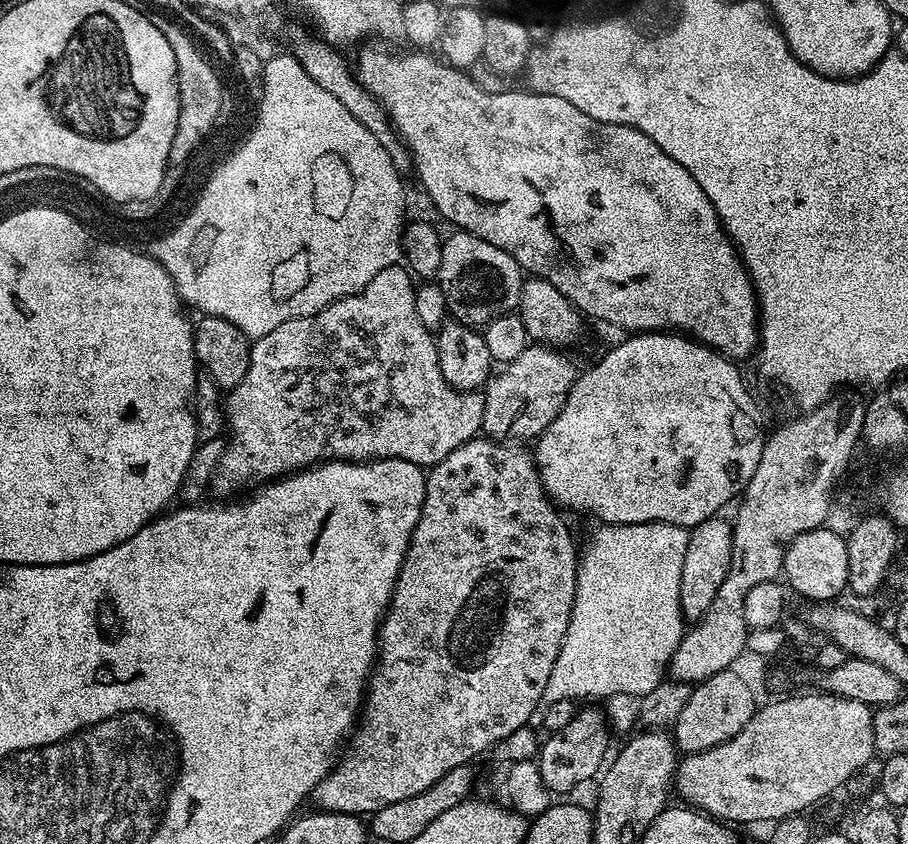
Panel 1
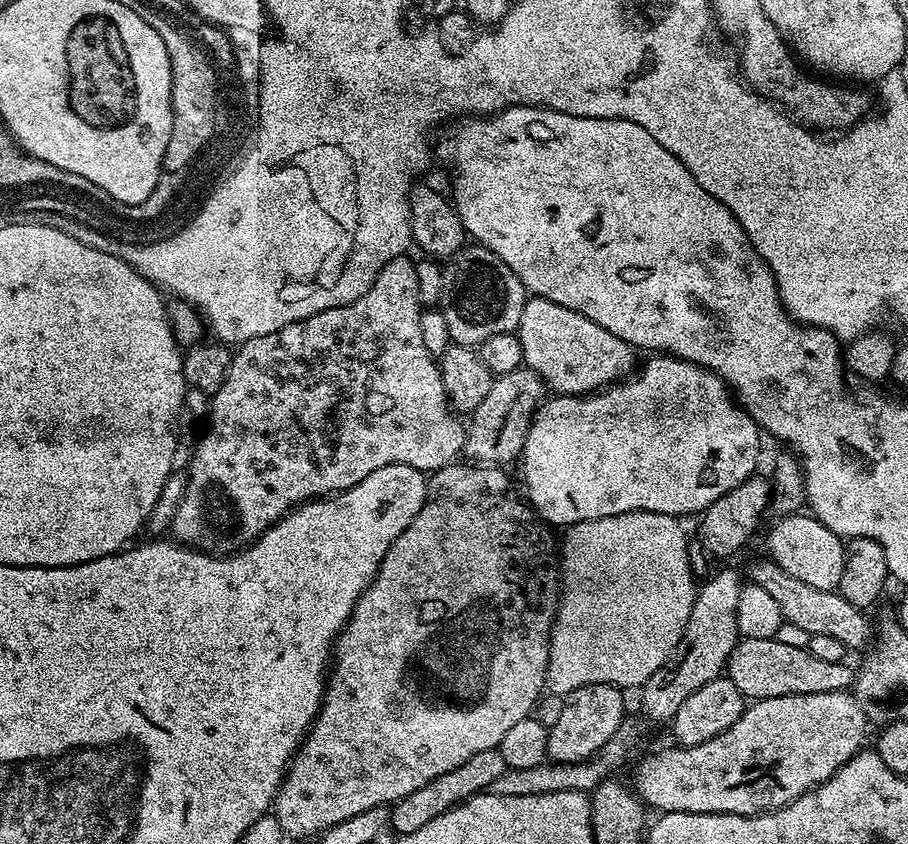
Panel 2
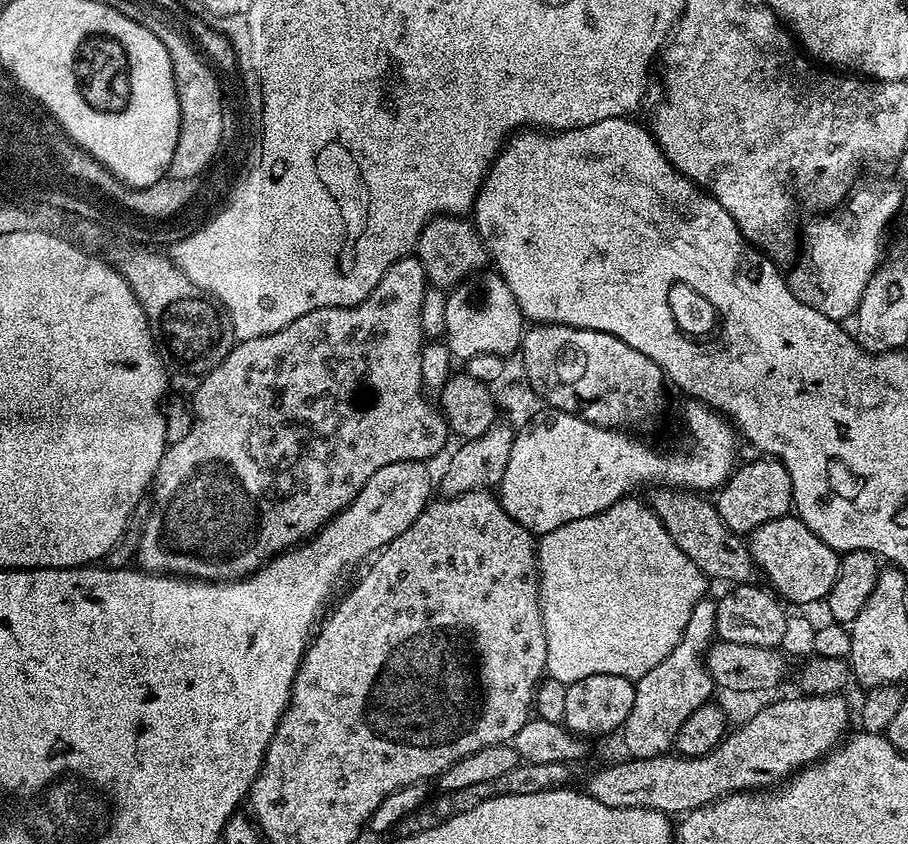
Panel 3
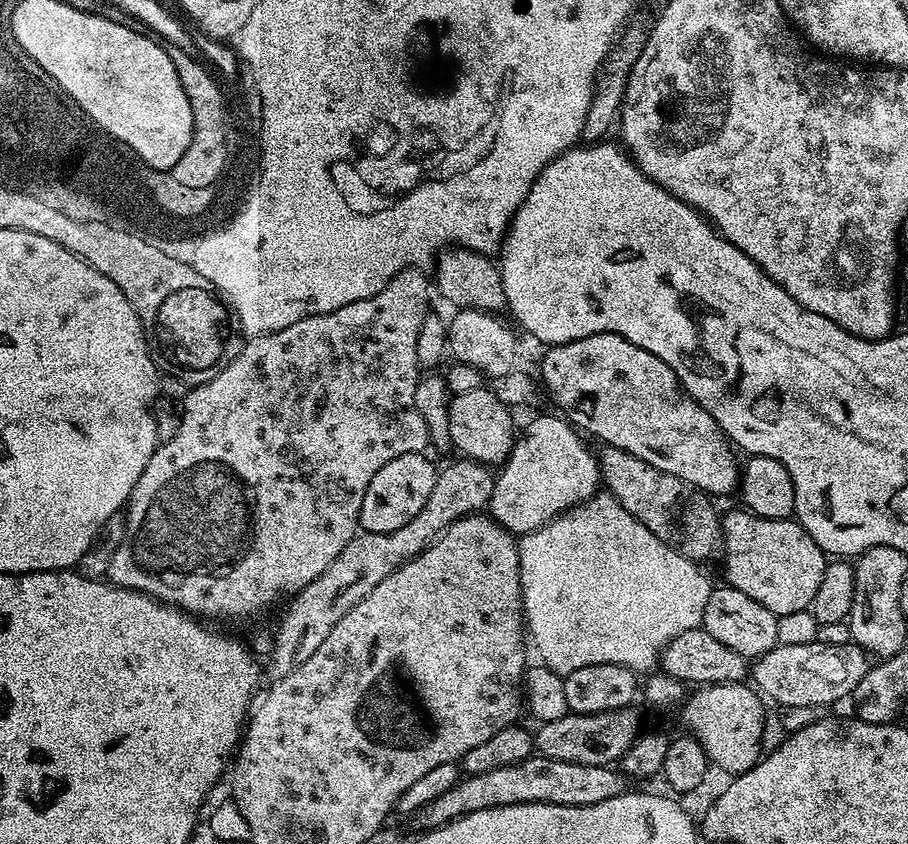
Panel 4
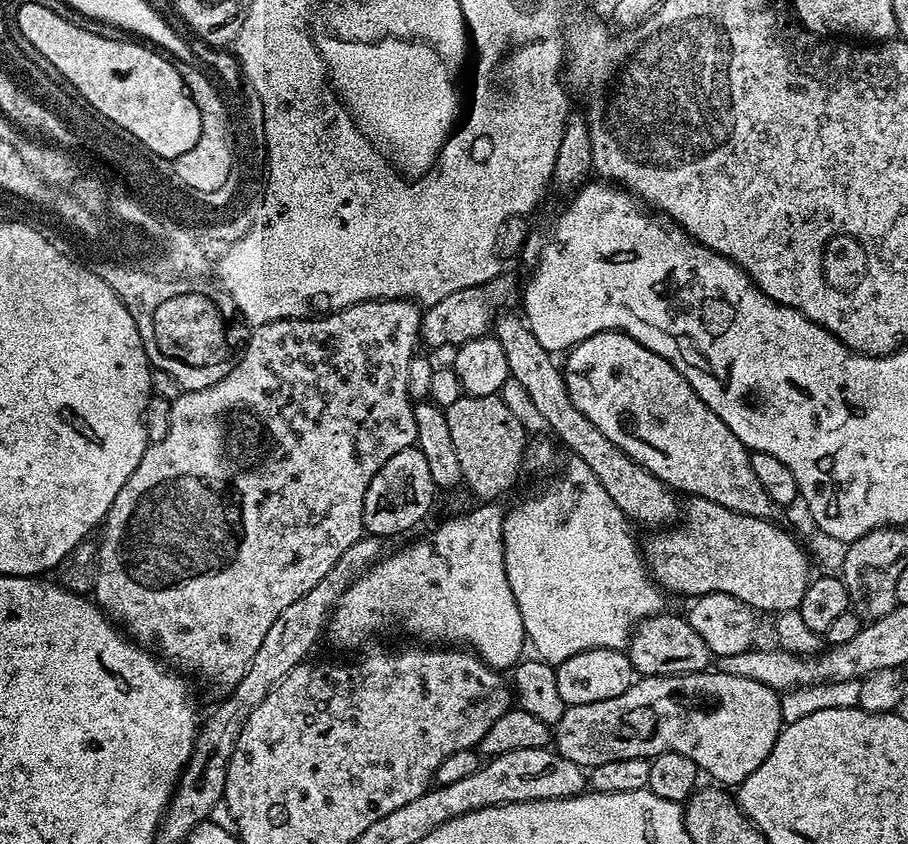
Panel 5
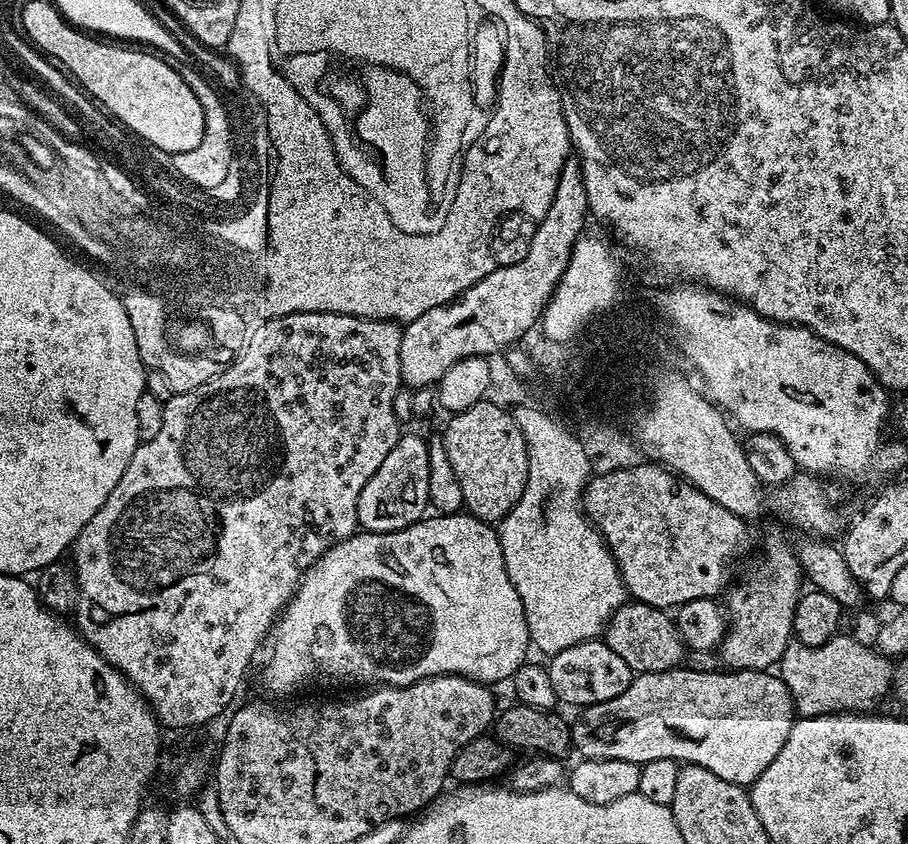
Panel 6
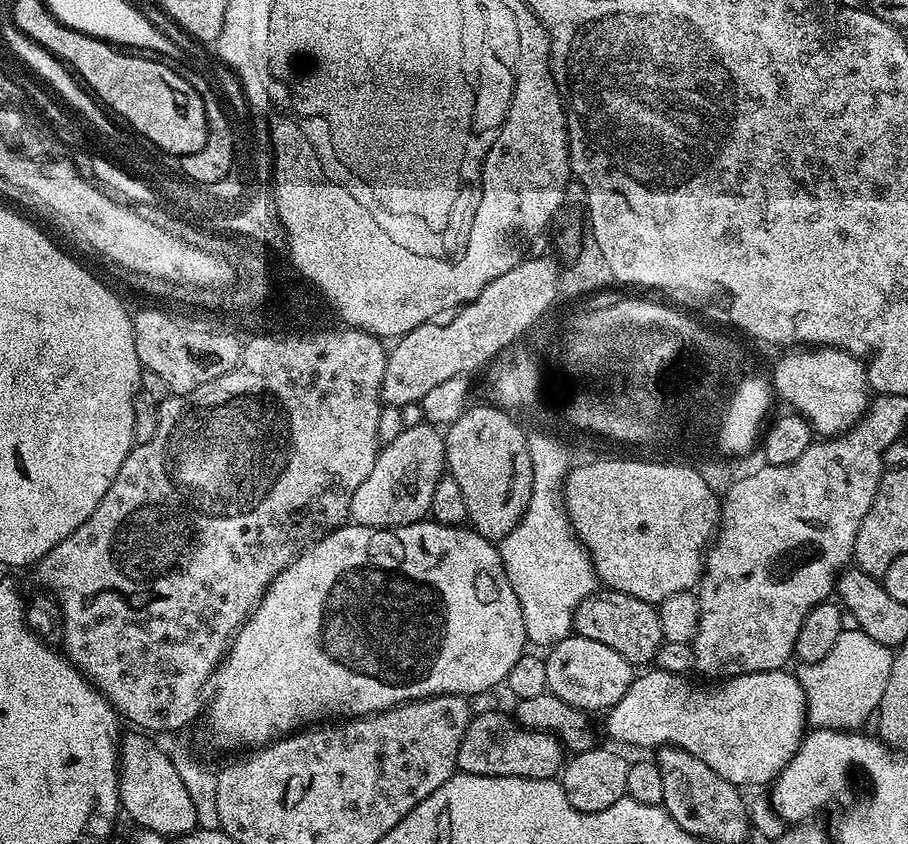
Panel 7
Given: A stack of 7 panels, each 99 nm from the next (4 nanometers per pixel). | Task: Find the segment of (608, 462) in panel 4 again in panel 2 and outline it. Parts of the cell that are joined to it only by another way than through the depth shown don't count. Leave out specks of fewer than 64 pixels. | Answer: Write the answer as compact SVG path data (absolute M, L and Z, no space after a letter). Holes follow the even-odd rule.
M771 558L763 559L749 566L747 579L762 586L762 590L774 597L774 602L778 602L778 610L782 610L784 622L806 630L812 638L829 636L848 648L863 649L873 639L874 628L871 623L868 625L864 617L867 615L861 609L850 606L850 602L846 602L839 591L814 590L814 586L806 586L806 582L798 582L798 578L786 574L786 570L782 570L782 566L775 564Z

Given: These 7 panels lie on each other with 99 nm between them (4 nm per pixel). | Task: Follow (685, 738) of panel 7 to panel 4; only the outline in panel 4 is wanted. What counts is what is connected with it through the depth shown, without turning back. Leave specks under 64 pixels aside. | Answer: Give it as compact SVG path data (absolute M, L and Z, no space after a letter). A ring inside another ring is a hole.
M744 682L705 684L693 692L696 693L693 696L691 693L679 709L680 720L688 724L687 731L700 743L702 750L706 750L709 761L727 774L739 774L753 768L762 759L760 743L764 740L765 701L761 693ZM635 707L619 708L609 712L599 712L598 714L578 714L571 713L554 722L540 724L534 732L534 748L541 756L558 758L562 762L582 762L586 766L602 766L603 764L612 766L620 761L630 750L630 746L635 744L641 735L640 716L635 712Z

